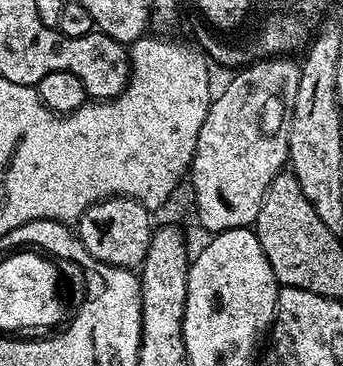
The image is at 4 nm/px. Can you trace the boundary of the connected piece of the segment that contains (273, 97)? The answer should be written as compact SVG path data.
M290 56L256 60L240 68L235 74L240 73L220 93L218 90L212 100L205 115L205 123L201 123L201 135L197 135L197 147L189 166L191 193L195 196L195 217L201 228L208 229L208 234L254 226L273 179L278 173L284 172L289 161L286 126L289 120L289 98L297 95L299 66L300 62Z

